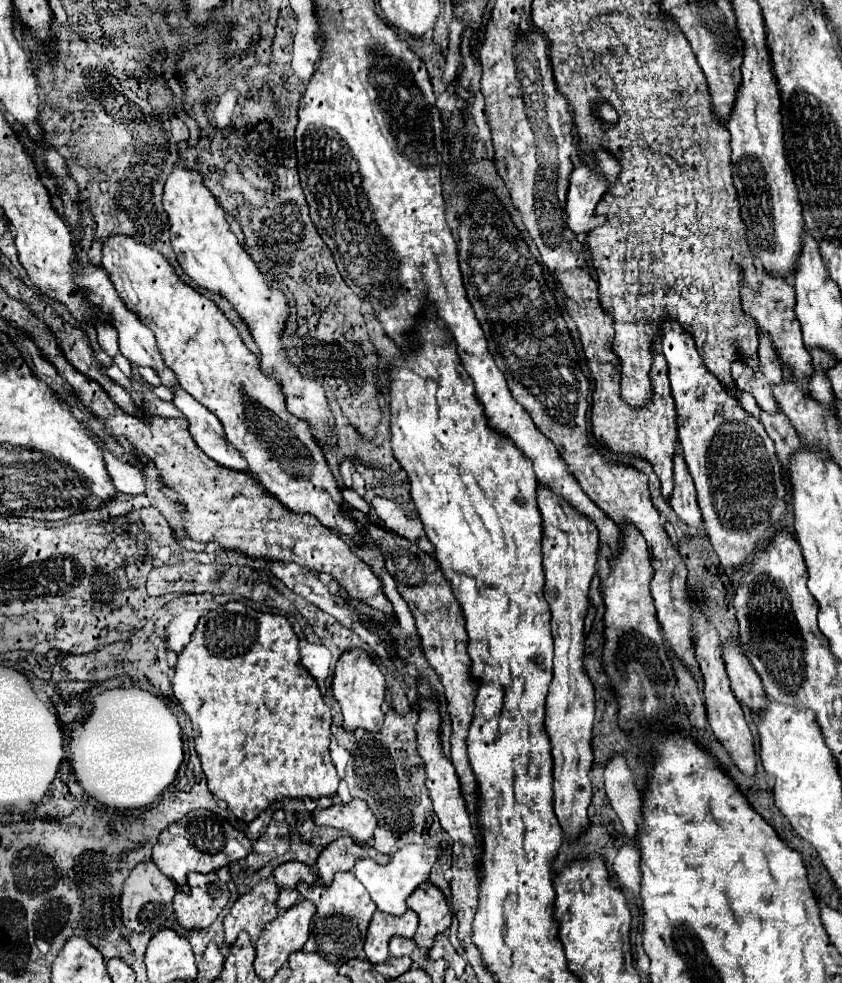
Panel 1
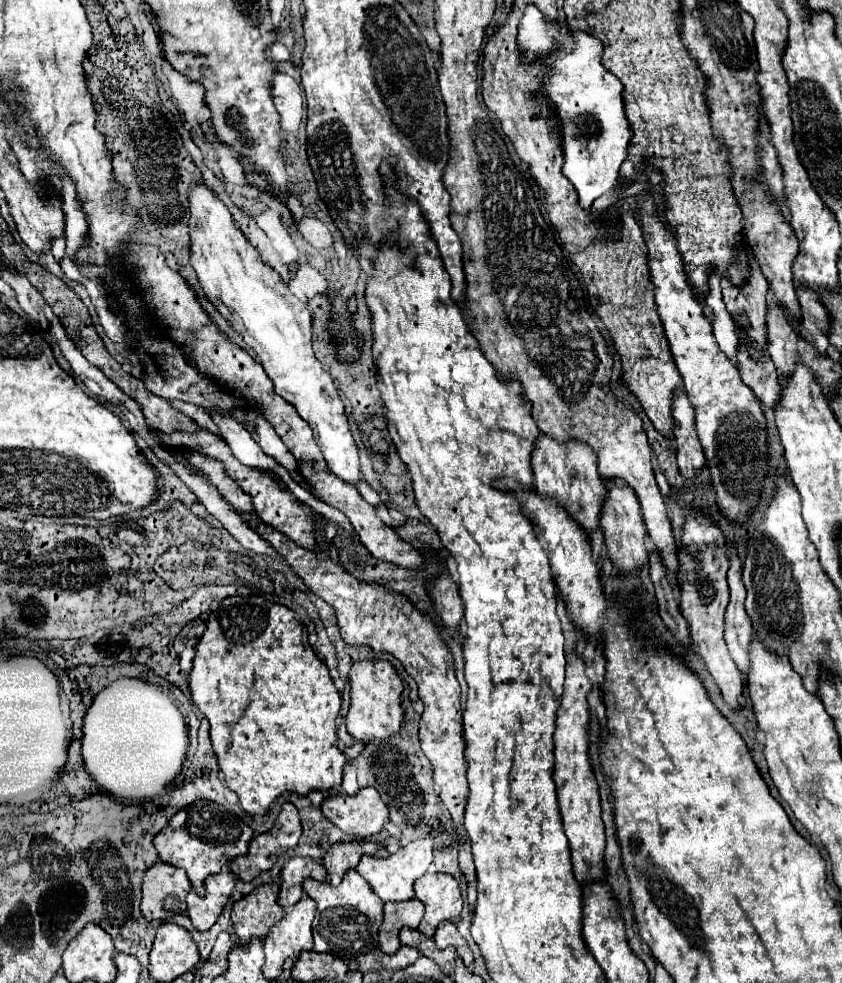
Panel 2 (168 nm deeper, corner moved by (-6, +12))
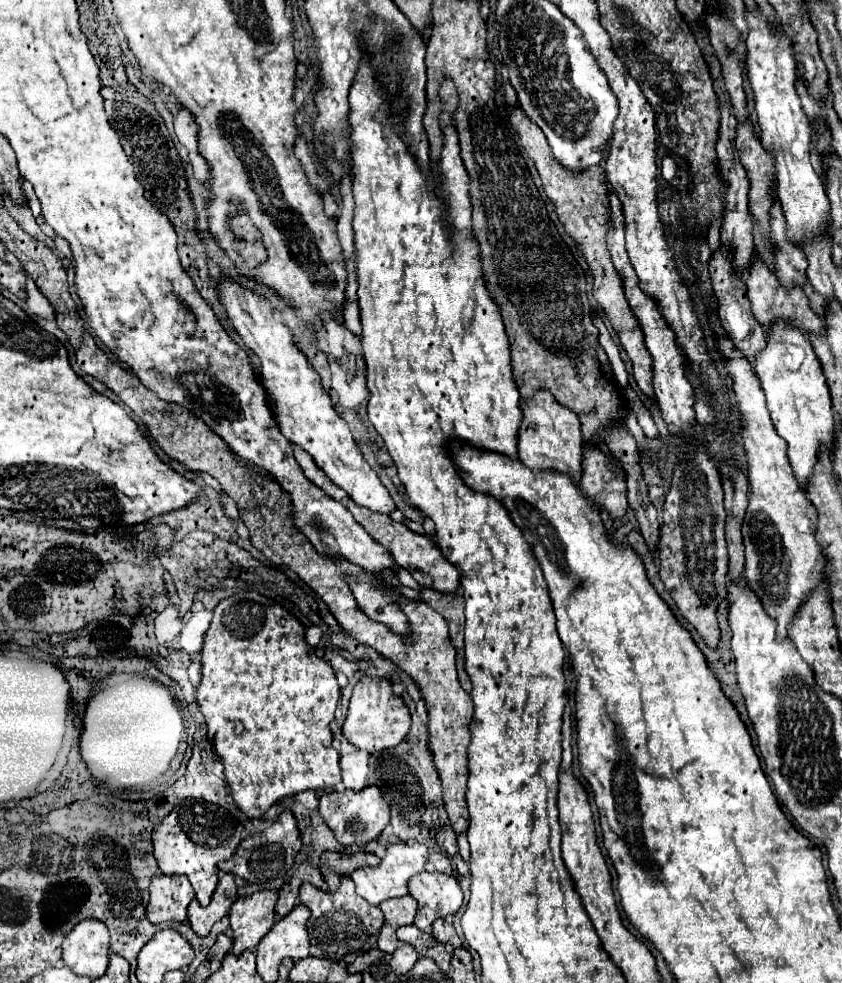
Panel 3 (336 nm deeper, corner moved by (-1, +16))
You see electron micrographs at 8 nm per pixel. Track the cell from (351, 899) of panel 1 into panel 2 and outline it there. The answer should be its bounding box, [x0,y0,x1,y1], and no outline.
[303,868,383,962]

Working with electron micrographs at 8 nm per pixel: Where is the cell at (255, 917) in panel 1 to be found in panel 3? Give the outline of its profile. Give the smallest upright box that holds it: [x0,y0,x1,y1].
[230,890,276,956]

